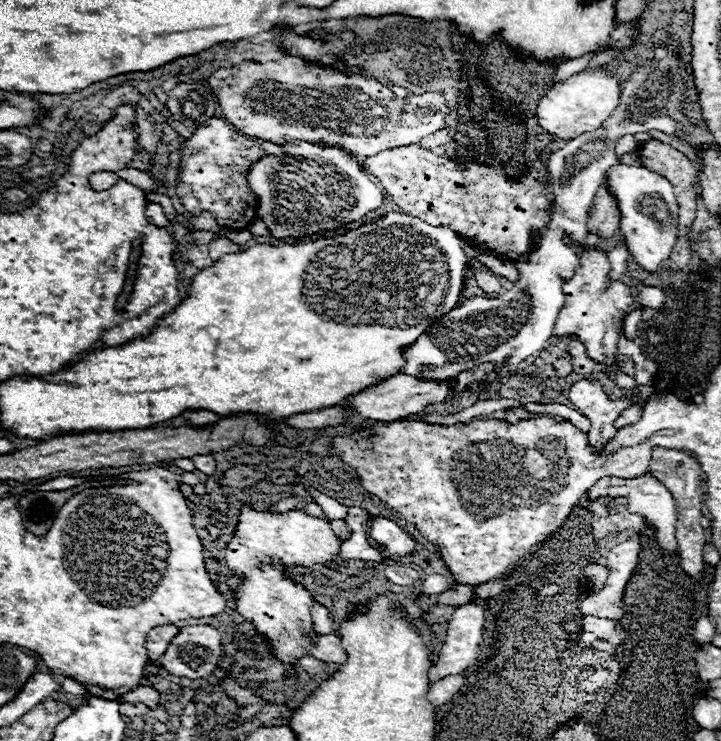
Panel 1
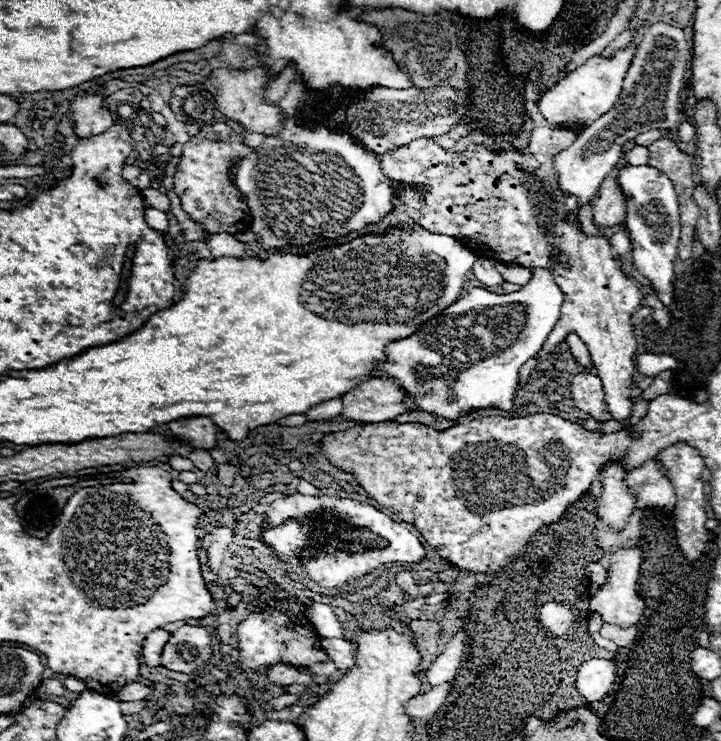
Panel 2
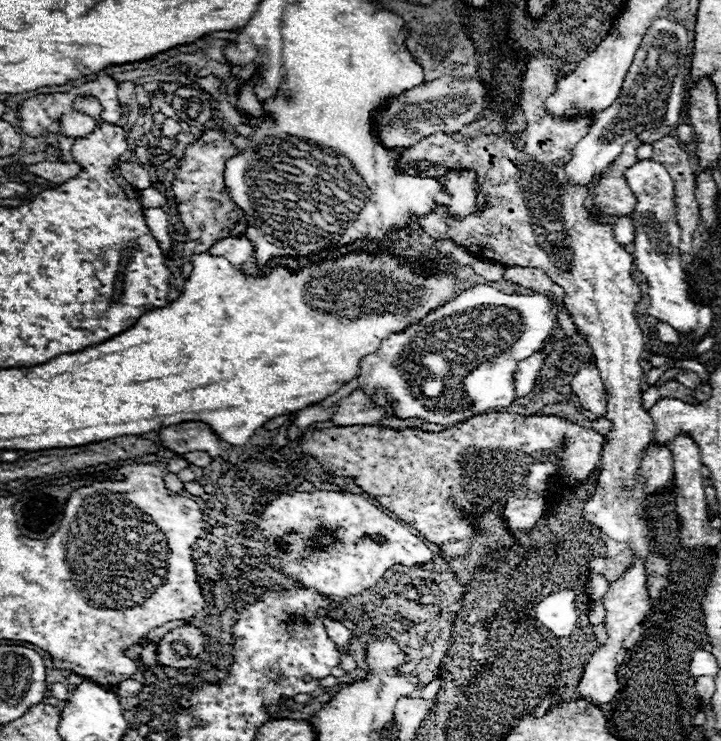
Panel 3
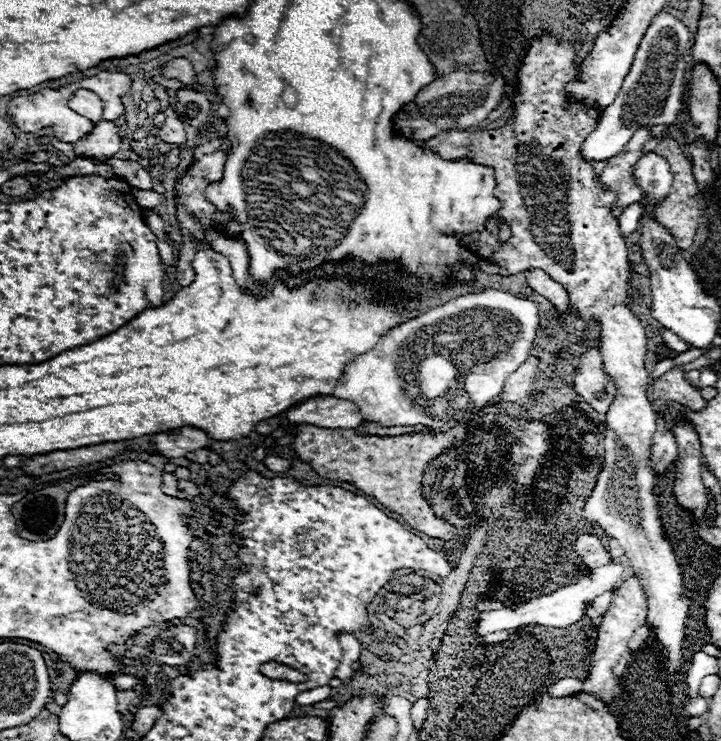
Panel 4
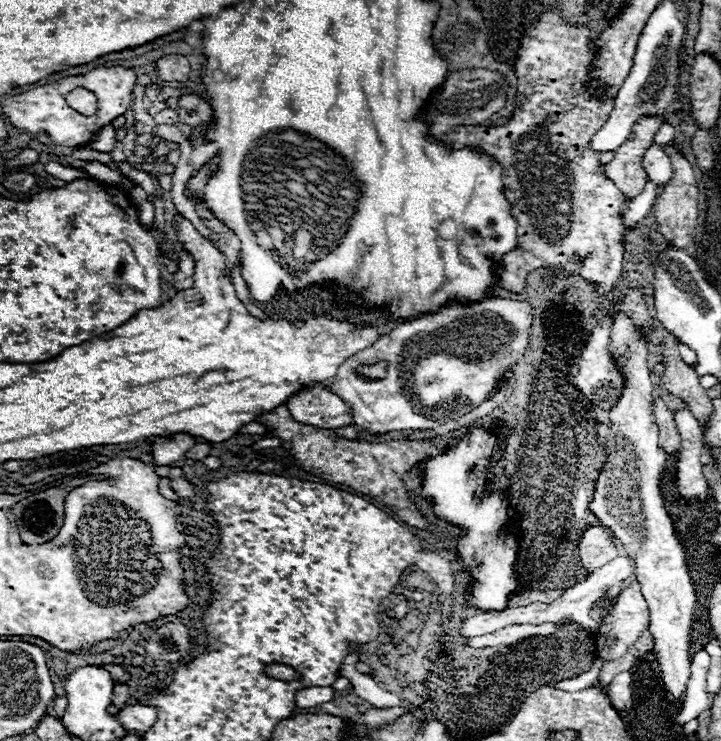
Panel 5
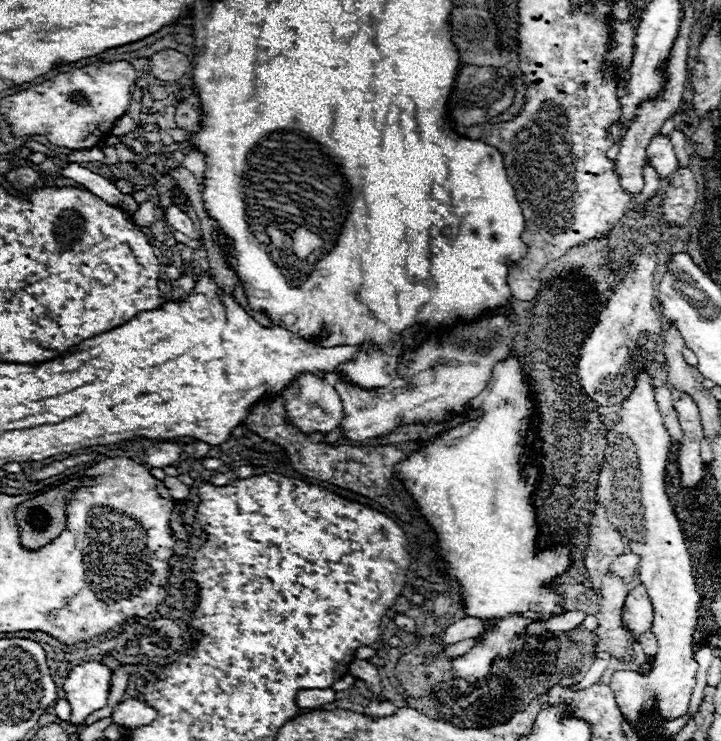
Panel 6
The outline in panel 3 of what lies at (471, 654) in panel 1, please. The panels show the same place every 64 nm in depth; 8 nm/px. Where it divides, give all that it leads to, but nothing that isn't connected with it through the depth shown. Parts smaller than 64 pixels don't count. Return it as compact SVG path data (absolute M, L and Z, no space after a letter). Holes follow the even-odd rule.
M438 674L434 675L434 678L431 680L431 682L422 689L421 698L431 699L435 697L438 690L440 689L440 686L442 686L442 680L440 680L439 677L440 676L438 676Z

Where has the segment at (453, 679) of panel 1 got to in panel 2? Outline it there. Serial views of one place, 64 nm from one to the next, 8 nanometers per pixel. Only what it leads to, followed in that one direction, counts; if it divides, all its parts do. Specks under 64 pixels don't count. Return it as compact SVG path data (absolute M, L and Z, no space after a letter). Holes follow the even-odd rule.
M446 682L446 684L434 688L434 690L430 690L430 692L426 692L426 694L422 694L422 696L416 696L416 698L408 700L408 702L404 704L406 714L408 714L410 718L414 718L416 722L422 720L422 718L432 718L432 714L434 714L434 712L442 706L442 702L446 700L448 690L450 690L450 684Z

